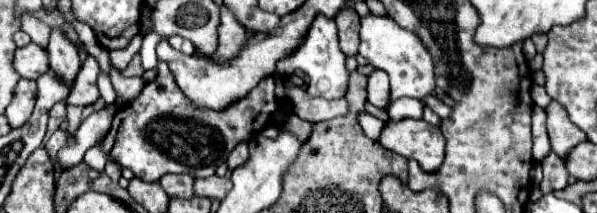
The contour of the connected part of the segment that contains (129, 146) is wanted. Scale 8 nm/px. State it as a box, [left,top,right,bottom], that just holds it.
[105,61,279,181]

